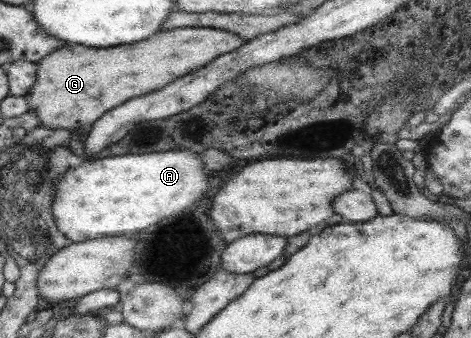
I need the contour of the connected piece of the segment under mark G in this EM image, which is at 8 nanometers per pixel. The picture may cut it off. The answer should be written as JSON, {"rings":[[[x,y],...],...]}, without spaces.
{"rings":[[[175,28],[167,31],[161,29],[156,35],[149,36],[149,39],[113,48],[95,49],[65,44],[65,47],[35,63],[35,82],[24,99],[29,105],[28,111],[37,115],[41,125],[49,129],[73,131],[87,123],[92,125],[105,111],[121,105],[131,97],[155,91],[183,73],[205,67],[217,56],[241,47],[245,41],[241,36],[223,29]]]}

